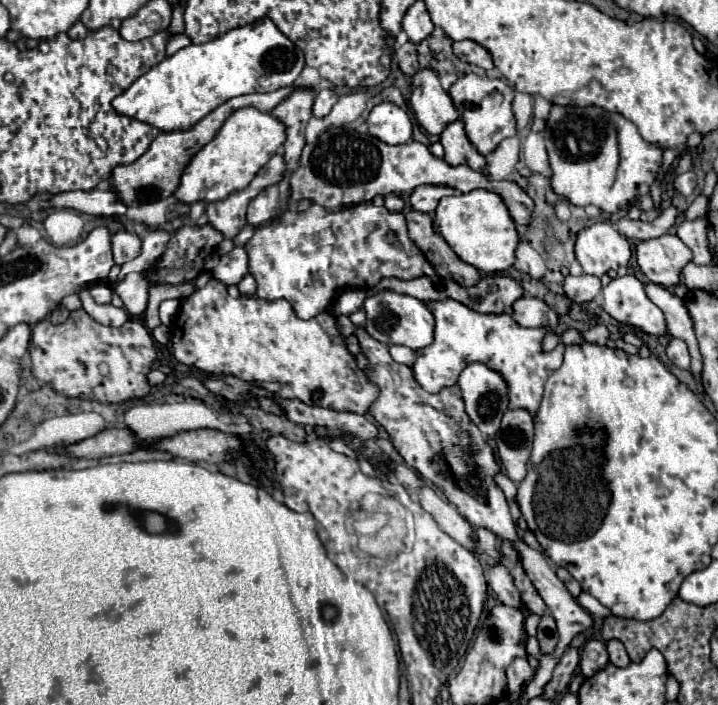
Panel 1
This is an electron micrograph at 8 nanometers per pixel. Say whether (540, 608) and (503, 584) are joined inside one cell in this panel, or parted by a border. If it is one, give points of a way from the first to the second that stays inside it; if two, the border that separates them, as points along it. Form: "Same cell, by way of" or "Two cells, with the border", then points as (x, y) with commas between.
Two cells, with the border (510, 567), (509, 571), (512, 575), (512, 578), (514, 579), (514, 584), (516, 585), (518, 592), (520, 593), (523, 608)

